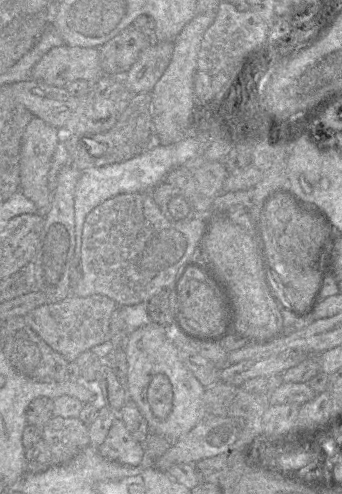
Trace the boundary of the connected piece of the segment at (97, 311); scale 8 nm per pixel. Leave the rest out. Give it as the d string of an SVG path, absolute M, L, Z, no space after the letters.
M69 295L60 302L36 307L24 318L40 338L69 363L75 361L81 353L110 340L110 318L117 307L117 303L105 295Z

